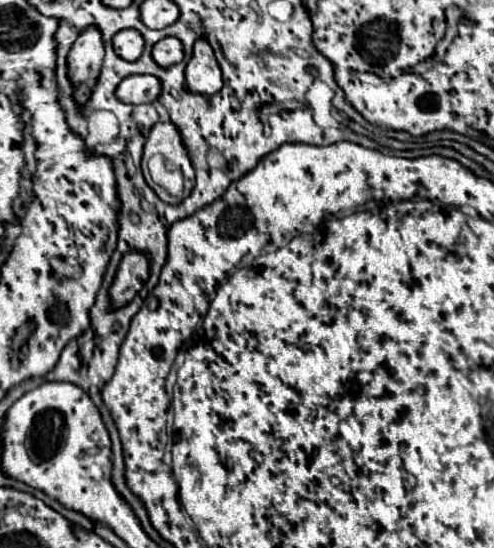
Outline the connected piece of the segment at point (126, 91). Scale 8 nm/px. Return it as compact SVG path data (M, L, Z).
M131 75L117 85L117 99L131 105L151 103L161 93L161 81L153 75Z

